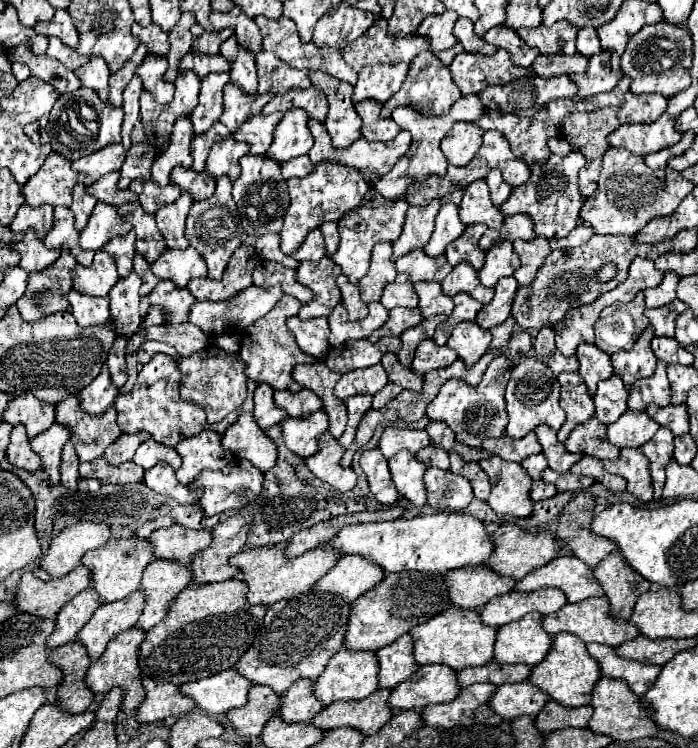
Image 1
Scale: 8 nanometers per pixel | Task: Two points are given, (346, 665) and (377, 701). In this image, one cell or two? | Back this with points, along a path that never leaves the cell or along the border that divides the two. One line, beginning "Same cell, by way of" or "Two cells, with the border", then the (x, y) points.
Two cells, with the border (325, 707), (332, 705), (334, 702), (356, 701), (361, 700), (362, 698), (367, 698), (370, 694), (372, 694), (372, 692), (375, 692), (378, 689)

